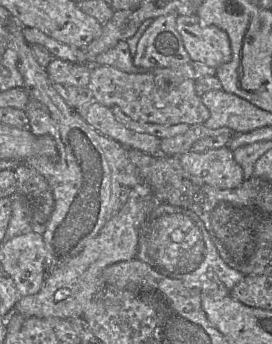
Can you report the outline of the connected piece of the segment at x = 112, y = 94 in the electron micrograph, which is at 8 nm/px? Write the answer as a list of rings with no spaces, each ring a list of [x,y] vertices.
[[[93,65],[92,70],[91,70],[91,74],[90,74],[90,80],[87,85],[87,88],[91,91],[94,101],[96,101],[99,104],[102,104],[103,106],[106,106],[108,108],[111,108],[113,106],[118,106],[124,114],[126,114],[132,120],[139,121],[139,122],[148,122],[148,123],[161,124],[161,125],[187,124],[187,125],[191,126],[191,125],[196,125],[196,124],[203,124],[210,117],[210,112],[209,112],[208,108],[202,103],[201,97],[199,97],[196,94],[195,80],[192,80],[192,79],[186,79],[179,84],[169,84],[168,88],[162,89],[161,87],[159,87],[156,84],[154,75],[151,71],[144,71],[144,72],[137,72],[137,73],[126,73],[126,72],[123,72],[123,71],[116,69],[114,67],[111,67],[111,66]]]

